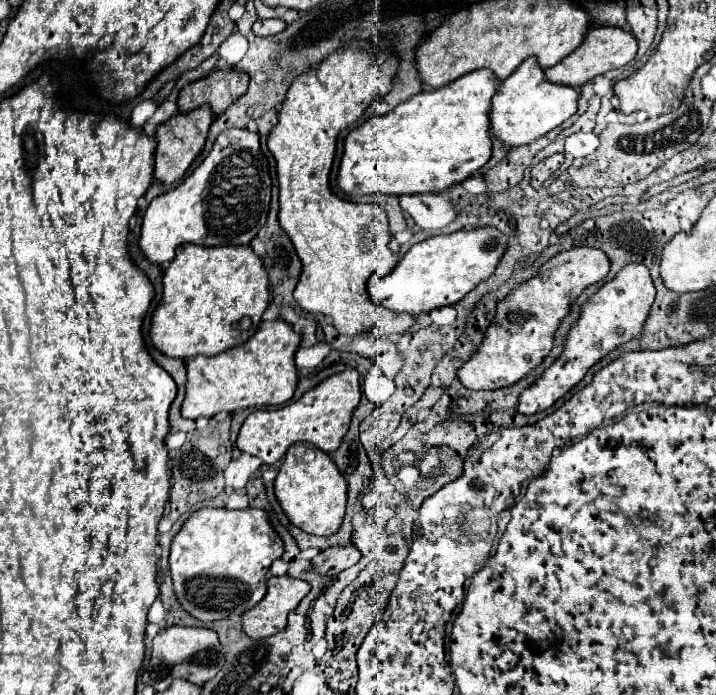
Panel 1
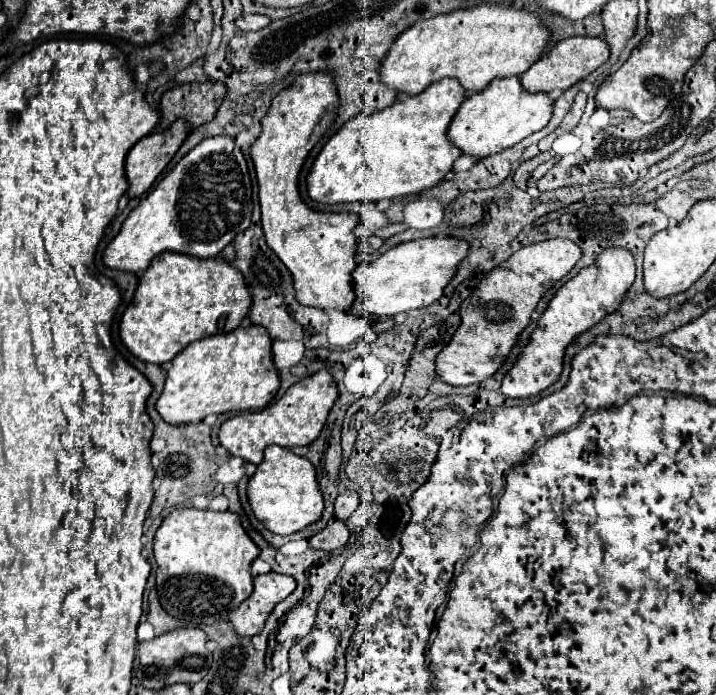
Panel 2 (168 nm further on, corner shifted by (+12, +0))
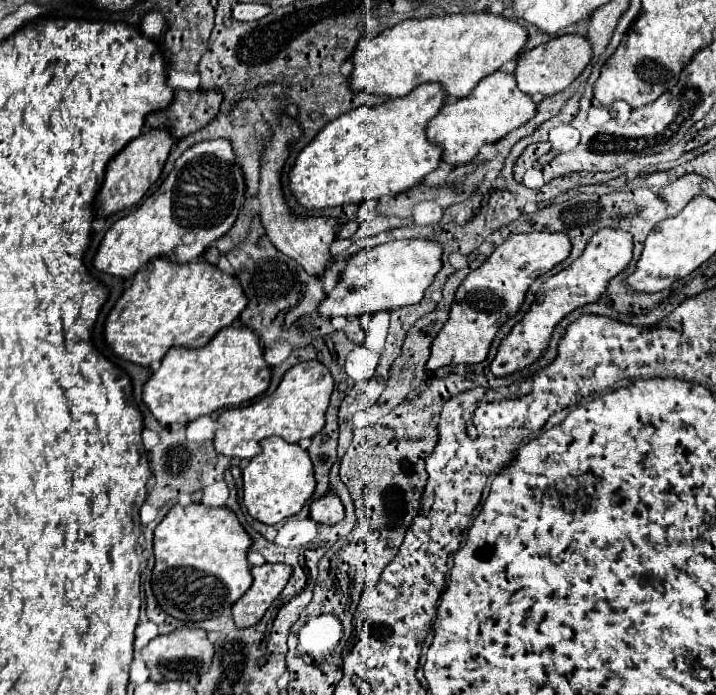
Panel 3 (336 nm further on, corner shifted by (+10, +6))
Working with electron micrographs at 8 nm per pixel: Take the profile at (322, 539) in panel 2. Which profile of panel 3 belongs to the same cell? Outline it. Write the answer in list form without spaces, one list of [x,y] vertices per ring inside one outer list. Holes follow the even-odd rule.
[[[328,492],[310,502],[310,518],[322,524],[336,524],[344,518],[344,506],[334,492]]]

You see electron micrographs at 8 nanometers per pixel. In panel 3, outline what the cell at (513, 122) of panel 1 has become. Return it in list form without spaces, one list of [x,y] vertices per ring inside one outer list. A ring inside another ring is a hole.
[[[498,70],[486,76],[468,96],[446,102],[440,112],[428,122],[426,134],[432,144],[442,148],[442,162],[450,166],[462,166],[472,162],[484,144],[498,142],[514,128],[526,124],[534,114],[536,102],[518,90],[514,74]]]

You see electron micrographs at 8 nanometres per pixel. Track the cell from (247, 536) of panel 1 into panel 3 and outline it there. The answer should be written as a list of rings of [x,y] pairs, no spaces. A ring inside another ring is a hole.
[[[174,504],[154,530],[156,564],[152,570],[152,592],[160,608],[166,614],[184,622],[200,622],[214,616],[230,616],[230,608],[234,606],[234,602],[252,586],[250,564],[246,560],[250,544],[250,536],[246,534],[232,510],[208,508],[204,504]]]

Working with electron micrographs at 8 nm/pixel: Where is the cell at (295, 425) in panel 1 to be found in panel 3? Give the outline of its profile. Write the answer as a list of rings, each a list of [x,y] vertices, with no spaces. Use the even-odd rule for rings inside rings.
[[[308,360],[294,364],[272,394],[262,396],[246,406],[228,408],[218,418],[218,430],[214,432],[214,448],[218,454],[230,458],[254,458],[260,454],[260,440],[268,436],[280,436],[286,442],[298,442],[302,438],[312,438],[324,426],[324,414],[330,402],[334,380],[324,364],[318,360]]]

